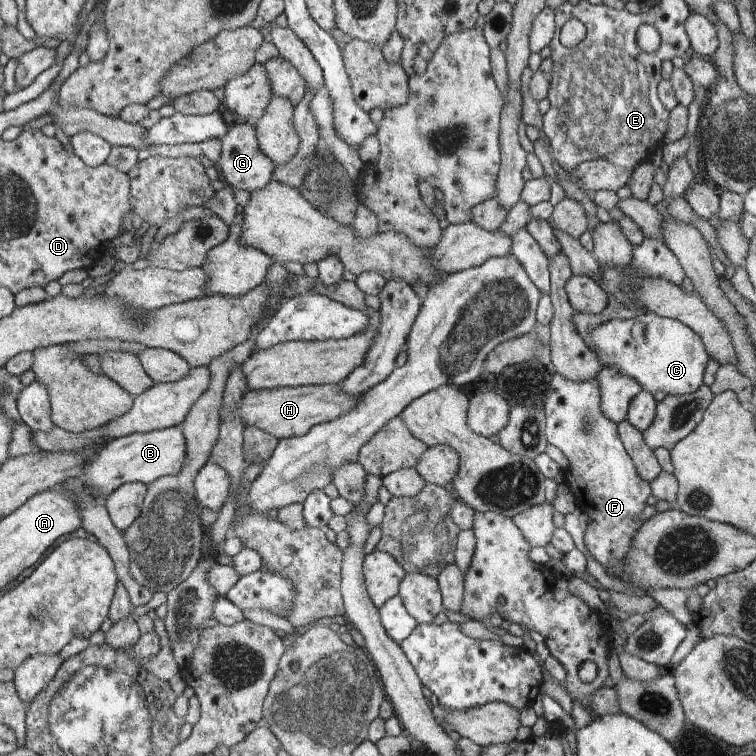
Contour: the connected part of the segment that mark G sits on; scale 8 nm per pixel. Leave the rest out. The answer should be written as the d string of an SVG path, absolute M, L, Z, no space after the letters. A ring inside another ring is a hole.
M251 120L245 124L232 126L221 139L221 142L221 158L214 170L216 175L223 179L225 183L230 184L232 188L237 187L249 192L261 190L270 184L276 168L273 161L261 152L256 128L254 128Z

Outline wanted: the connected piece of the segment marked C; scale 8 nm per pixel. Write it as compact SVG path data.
M645 312L630 319L613 319L599 325L591 331L589 348L597 357L602 367L617 369L622 375L636 380L643 391L650 395L663 392L666 395L683 396L691 394L703 386L703 375L711 358L705 350L700 336L695 334L686 324L669 317L658 317Z

